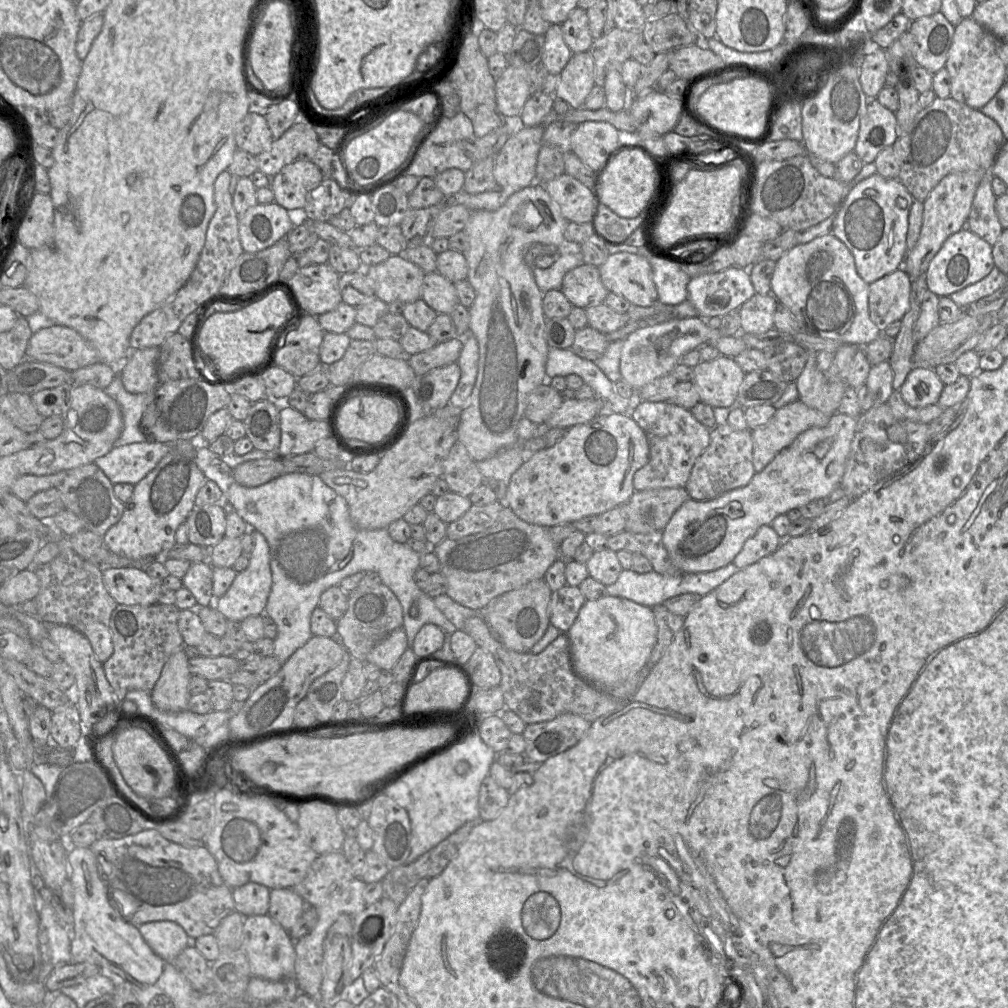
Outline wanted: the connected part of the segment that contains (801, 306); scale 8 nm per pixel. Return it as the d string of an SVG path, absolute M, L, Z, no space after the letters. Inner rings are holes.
M830 232L783 254L771 279L771 294L788 308L800 331L859 347L881 334L870 319L868 292L869 284L857 273L852 253Z

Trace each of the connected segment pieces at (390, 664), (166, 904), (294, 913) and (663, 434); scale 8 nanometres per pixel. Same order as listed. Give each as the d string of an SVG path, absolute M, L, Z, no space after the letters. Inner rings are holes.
M400 627L380 641L368 653L365 662L375 664L381 670L392 670L407 648L408 640L406 632L403 627Z
M155 828L120 839L97 839L90 847L110 905L127 922L139 927L152 921L179 924L190 940L213 934L220 922L235 911L232 889L221 878L217 863L205 846L186 848L165 839Z
M272 889L268 915L289 932L304 912L303 902L303 898L293 889Z
M642 401L628 415L644 431L649 443L649 460L634 474L634 490L685 487L695 461L709 446L710 429L701 424L690 410L669 401Z

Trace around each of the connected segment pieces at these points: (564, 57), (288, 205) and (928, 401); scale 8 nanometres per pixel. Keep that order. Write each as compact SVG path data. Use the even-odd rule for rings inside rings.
M552 24L545 34L545 46L542 64L550 74L561 74L569 62L573 52L565 43L562 26Z
M296 159L270 178L274 202L292 214L299 214L309 193L325 178L329 177L324 177L312 160Z
M915 366L899 389L904 401L914 408L936 404L944 388L934 369Z

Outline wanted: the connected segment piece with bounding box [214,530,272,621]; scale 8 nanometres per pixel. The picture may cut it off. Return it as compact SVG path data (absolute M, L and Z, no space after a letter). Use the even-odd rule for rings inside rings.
M253 531L255 547L250 554L249 565L239 572L224 595L215 599L214 607L227 620L242 621L249 616L263 615L272 587L272 572L270 567L270 549L265 536Z

